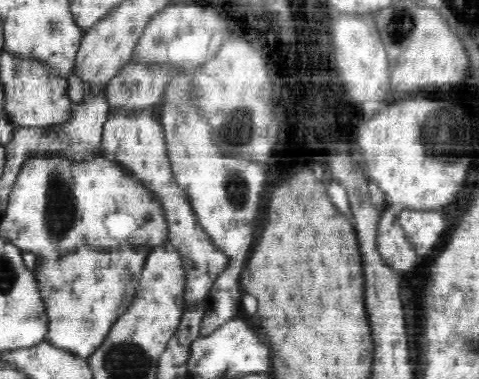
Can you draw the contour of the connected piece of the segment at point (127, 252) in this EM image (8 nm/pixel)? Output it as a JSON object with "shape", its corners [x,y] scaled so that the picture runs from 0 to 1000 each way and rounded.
{"shape":[[[315,652],[299,657],[255,654],[253,660],[173,660],[169,670],[144,670],[144,681],[123,686],[104,678],[79,678],[73,694],[77,755],[96,815],[102,844],[96,900],[125,921],[136,921],[157,942],[182,947],[211,908],[217,905],[228,876],[253,828],[259,828],[282,789],[286,749],[294,734],[294,702],[303,697],[303,670],[311,670]]]}

